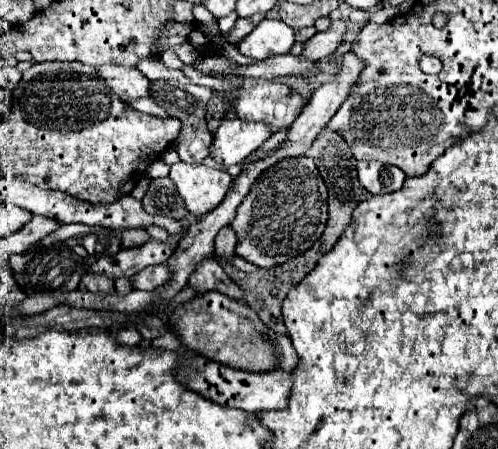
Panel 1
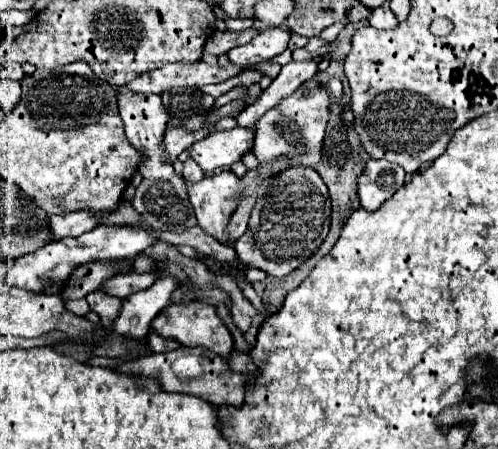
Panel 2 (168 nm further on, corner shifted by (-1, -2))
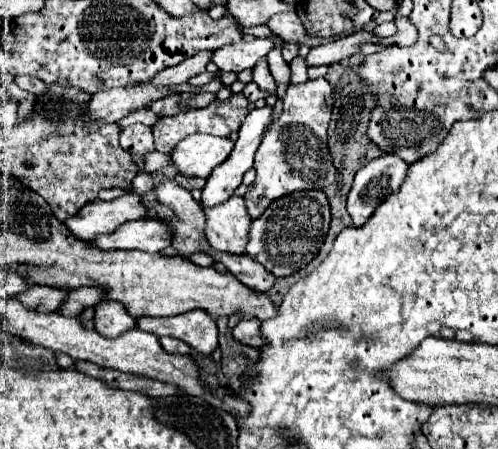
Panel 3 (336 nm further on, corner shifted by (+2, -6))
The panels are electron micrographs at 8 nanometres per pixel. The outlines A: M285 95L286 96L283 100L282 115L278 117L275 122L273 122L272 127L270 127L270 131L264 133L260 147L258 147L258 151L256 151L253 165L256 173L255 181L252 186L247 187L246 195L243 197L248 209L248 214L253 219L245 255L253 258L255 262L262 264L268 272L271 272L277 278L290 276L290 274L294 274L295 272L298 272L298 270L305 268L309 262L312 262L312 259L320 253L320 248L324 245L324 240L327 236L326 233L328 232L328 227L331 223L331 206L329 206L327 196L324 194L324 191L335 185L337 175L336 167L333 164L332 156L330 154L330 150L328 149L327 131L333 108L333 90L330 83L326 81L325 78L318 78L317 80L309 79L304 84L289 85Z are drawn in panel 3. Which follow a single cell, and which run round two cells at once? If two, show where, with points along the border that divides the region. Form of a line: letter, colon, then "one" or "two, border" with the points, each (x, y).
A: two, border (323, 191), (312, 189), (292, 192), (286, 196), (278, 197), (258, 217), (253, 219)

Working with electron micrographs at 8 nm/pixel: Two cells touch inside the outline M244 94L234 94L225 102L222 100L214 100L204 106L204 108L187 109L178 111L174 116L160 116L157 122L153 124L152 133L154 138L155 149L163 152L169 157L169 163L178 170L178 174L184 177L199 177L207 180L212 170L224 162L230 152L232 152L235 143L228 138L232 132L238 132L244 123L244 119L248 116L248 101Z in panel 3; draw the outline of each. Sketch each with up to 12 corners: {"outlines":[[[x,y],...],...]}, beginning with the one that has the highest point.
{"outlines":[[[244,94],[158,117],[155,149],[167,155],[193,133],[228,137],[249,113]],[[193,133],[167,156],[178,174],[207,180],[234,146]]]}

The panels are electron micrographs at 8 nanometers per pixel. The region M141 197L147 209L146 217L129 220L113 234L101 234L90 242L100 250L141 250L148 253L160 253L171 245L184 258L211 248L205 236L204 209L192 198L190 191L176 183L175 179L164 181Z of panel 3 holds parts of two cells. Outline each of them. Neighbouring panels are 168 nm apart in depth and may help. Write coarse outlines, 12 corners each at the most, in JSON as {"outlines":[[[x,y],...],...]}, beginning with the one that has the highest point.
{"outlines":[[[164,181],[141,197],[146,217],[173,230],[186,258],[211,248],[204,209],[190,191]],[[156,218],[129,220],[91,239],[100,250],[160,253],[173,230]]]}

